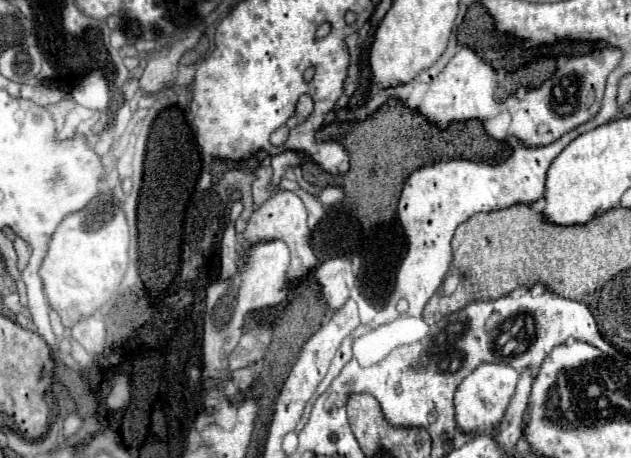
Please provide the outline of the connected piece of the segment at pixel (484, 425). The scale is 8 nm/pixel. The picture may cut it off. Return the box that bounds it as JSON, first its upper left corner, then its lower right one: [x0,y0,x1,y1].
[454,363,518,435]

